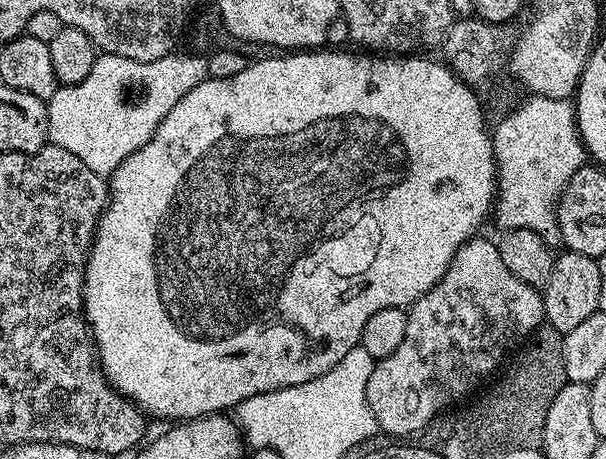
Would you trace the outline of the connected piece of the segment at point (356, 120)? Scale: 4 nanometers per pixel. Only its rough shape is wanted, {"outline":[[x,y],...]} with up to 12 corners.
{"outline":[[418,54],[204,79],[82,302],[185,422],[320,378],[494,207]]}

